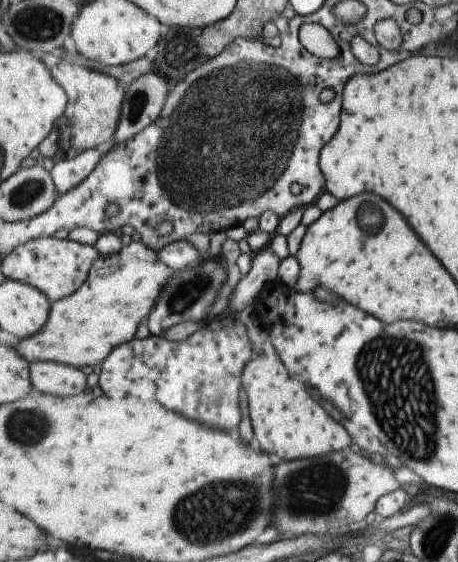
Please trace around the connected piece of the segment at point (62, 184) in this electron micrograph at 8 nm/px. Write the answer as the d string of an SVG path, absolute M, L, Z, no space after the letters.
M88 149L74 158L68 159L62 156L58 159L50 171L53 173L53 181L59 196L84 183L96 170L102 157L98 150Z

